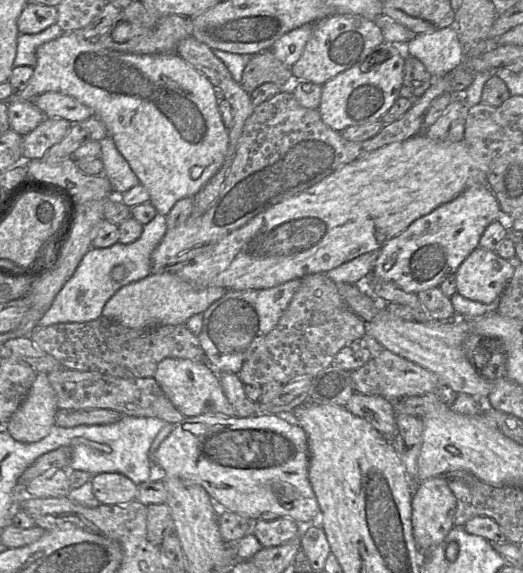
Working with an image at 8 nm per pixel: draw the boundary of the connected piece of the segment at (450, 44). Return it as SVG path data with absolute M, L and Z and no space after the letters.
M455 26L416 34L401 47L407 55L419 59L435 79L458 68L464 61L464 51Z

